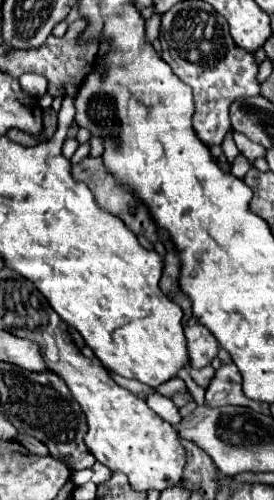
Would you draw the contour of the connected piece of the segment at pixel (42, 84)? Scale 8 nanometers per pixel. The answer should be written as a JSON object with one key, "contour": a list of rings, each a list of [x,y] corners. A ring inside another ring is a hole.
{"contour":[[[23,74],[19,78],[19,84],[23,88],[23,92],[39,98],[47,92],[47,80],[43,80],[43,76],[37,76],[37,74]]]}

